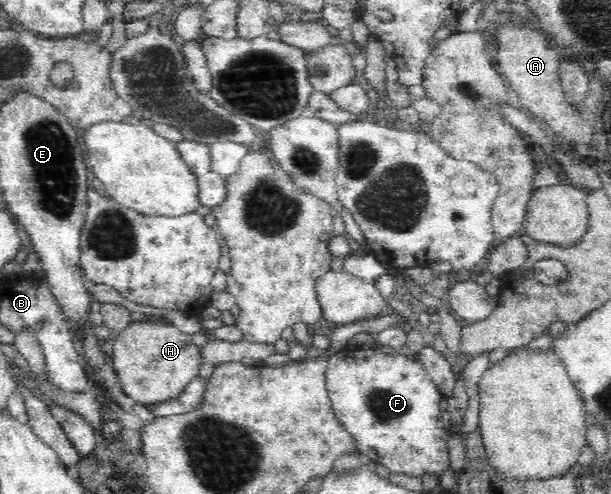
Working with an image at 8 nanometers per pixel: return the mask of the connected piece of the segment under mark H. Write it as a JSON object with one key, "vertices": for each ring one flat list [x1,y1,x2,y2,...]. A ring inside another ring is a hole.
{"vertices":[[132,322,111,344,113,367,122,391,136,403,157,404,175,399,199,375,201,347,193,343,191,335,169,323]]}

